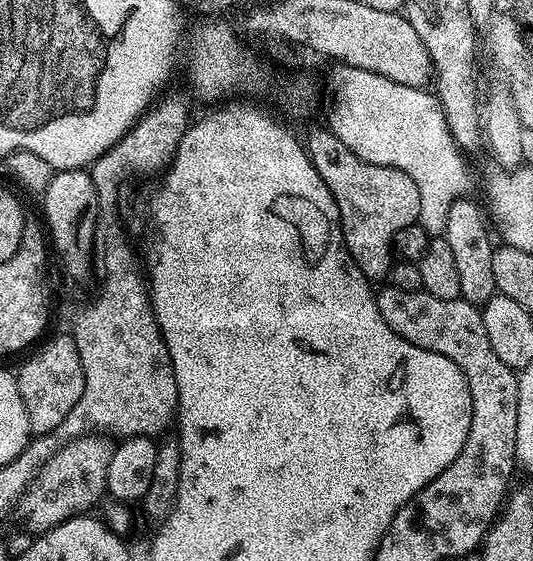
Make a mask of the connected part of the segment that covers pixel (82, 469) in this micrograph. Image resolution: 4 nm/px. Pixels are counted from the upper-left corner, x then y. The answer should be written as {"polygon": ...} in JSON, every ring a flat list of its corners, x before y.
{"polygon":[[88,435,66,442,47,461,25,497,27,525,31,533,48,533,69,518,87,515,94,510,91,508,107,493,107,472,112,448,108,440]]}

